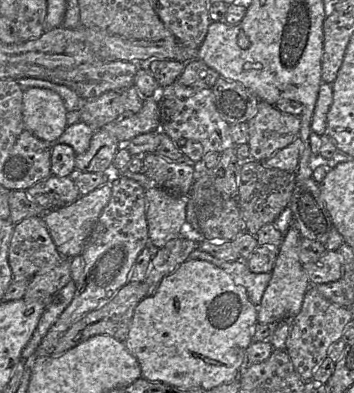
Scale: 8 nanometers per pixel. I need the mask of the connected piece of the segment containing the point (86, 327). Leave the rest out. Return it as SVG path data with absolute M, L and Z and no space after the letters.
M145 281L127 282L106 304L88 312L73 323L58 339L51 356L60 356L67 350L98 334L110 335L115 339L124 342L128 336L135 307L144 297L149 295L150 291L151 287Z

